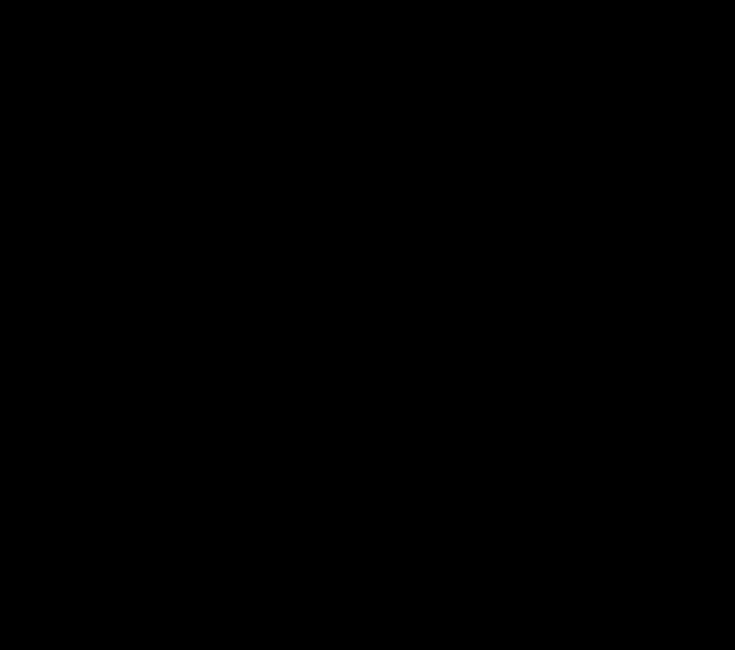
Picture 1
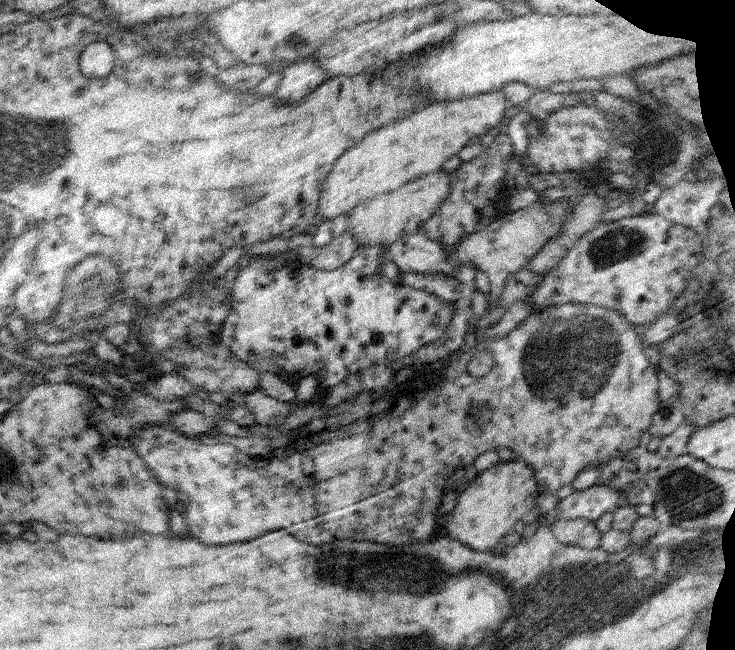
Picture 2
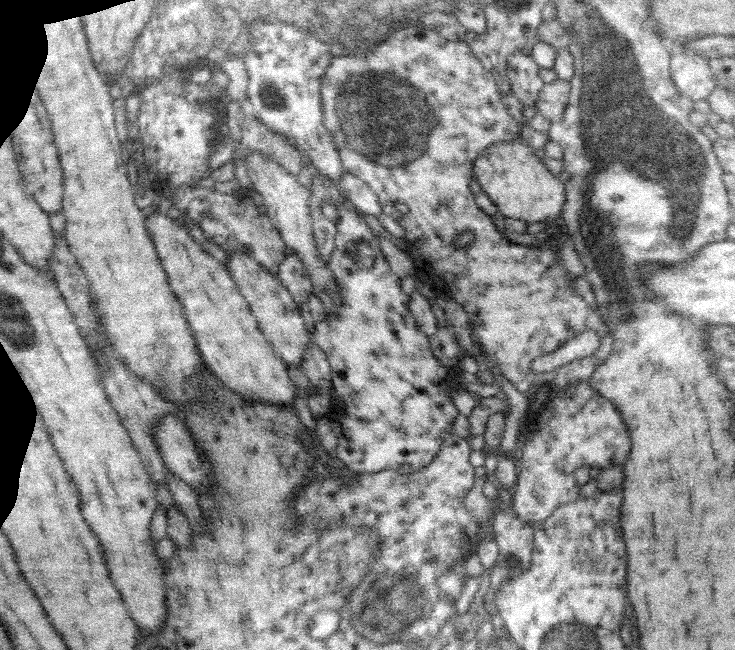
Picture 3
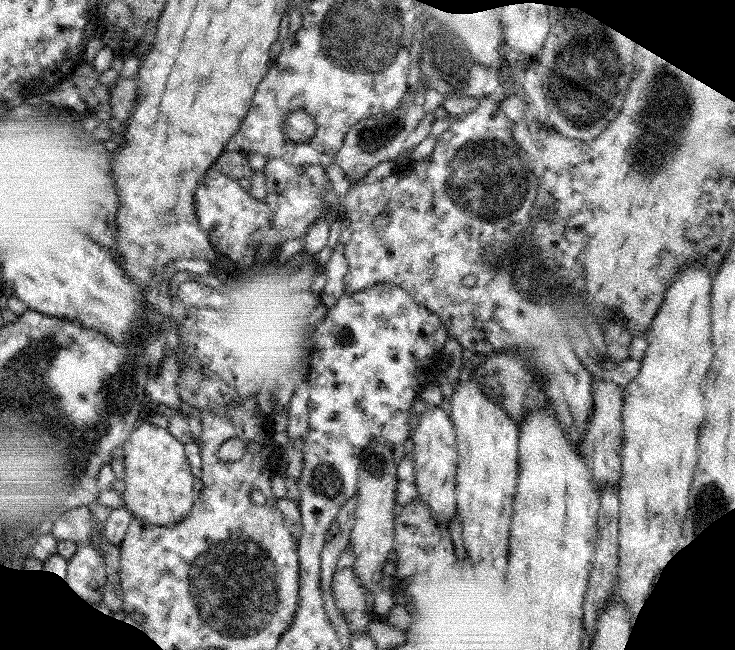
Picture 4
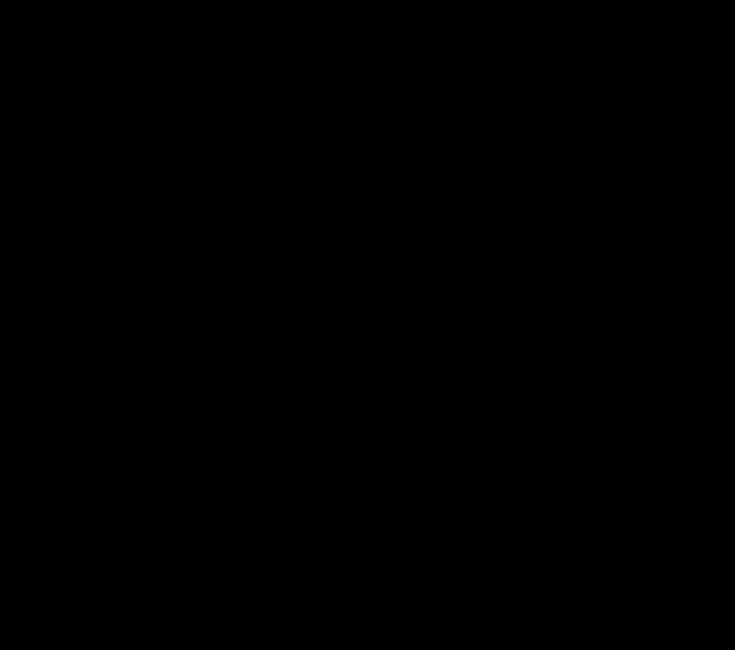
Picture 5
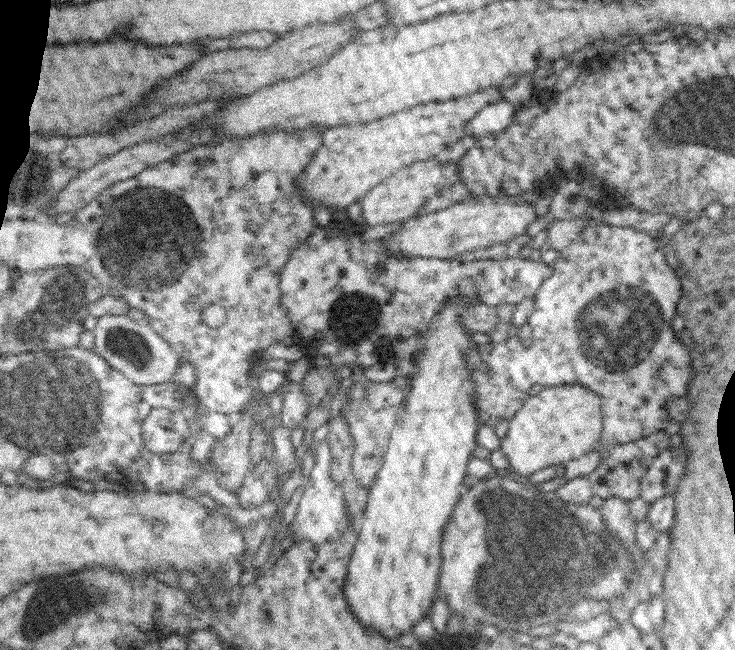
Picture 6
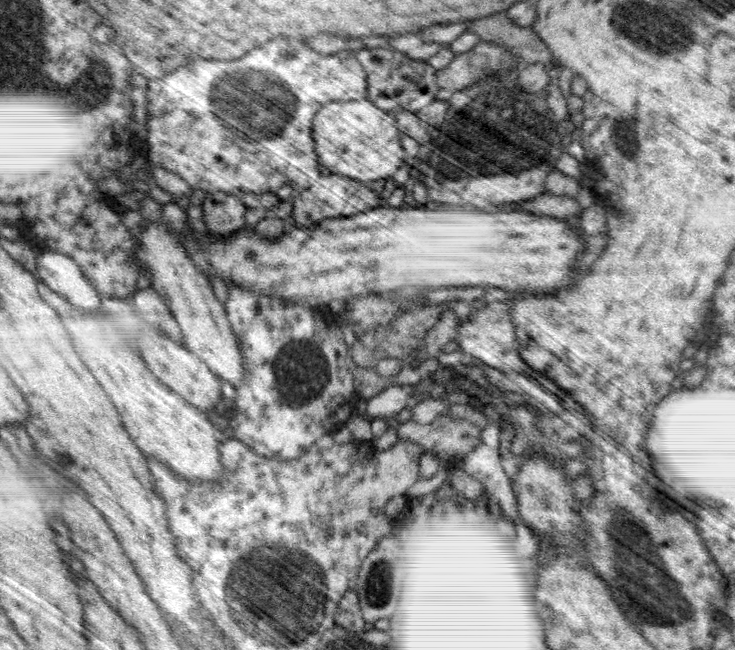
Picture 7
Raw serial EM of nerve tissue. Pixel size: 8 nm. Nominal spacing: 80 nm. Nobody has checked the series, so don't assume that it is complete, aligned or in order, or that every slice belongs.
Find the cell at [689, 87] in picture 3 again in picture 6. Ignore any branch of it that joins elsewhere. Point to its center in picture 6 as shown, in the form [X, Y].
[586, 632]

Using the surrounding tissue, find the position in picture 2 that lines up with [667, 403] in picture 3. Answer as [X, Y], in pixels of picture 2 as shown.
[243, 589]

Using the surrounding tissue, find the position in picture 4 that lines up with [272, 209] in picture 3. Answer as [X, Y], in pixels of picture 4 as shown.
[384, 553]

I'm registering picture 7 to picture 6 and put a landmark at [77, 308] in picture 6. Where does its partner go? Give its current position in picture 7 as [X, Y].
[355, 645]

